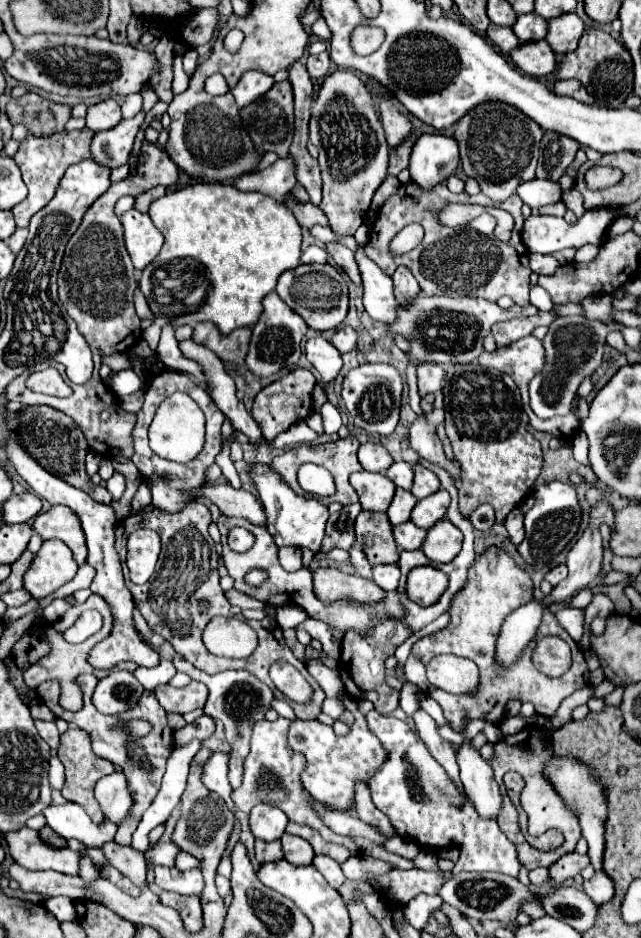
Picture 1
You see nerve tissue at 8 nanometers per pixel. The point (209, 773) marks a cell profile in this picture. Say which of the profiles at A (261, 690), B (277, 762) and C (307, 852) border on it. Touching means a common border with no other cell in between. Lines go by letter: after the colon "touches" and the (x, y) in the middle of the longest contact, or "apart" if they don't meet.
A: touches (228, 772)
B: touches (231, 798)
C: apart

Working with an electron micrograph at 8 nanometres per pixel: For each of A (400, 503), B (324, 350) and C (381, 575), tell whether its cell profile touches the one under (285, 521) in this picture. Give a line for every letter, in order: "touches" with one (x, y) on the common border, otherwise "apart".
A: apart
B: apart
C: apart

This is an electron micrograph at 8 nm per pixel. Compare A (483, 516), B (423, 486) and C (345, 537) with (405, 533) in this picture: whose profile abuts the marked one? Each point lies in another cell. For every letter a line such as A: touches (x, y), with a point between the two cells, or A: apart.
A: apart
B: apart
C: apart

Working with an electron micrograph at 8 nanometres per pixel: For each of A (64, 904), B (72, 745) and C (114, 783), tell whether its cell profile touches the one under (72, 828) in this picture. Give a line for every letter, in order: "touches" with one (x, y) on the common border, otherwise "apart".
A: apart
B: touches (85, 812)
C: touches (111, 821)

